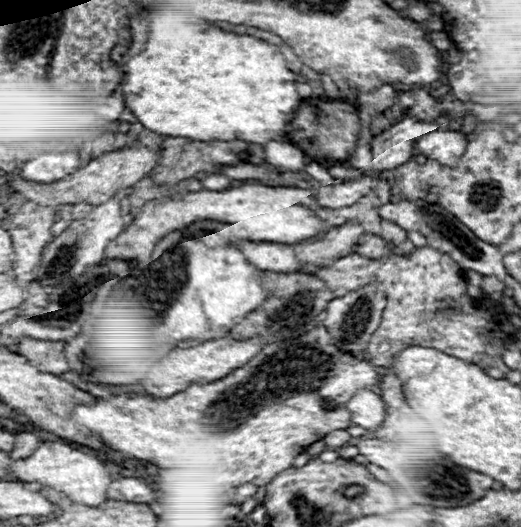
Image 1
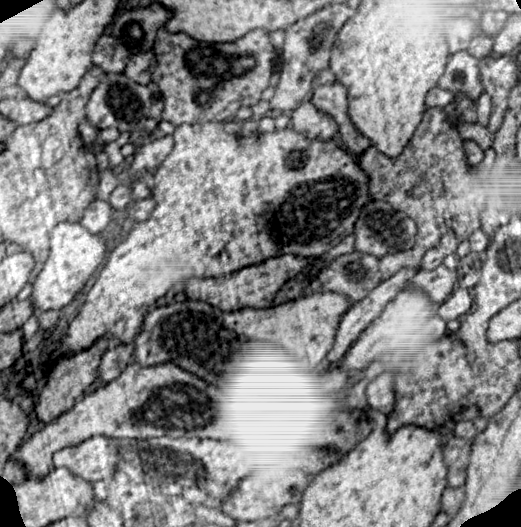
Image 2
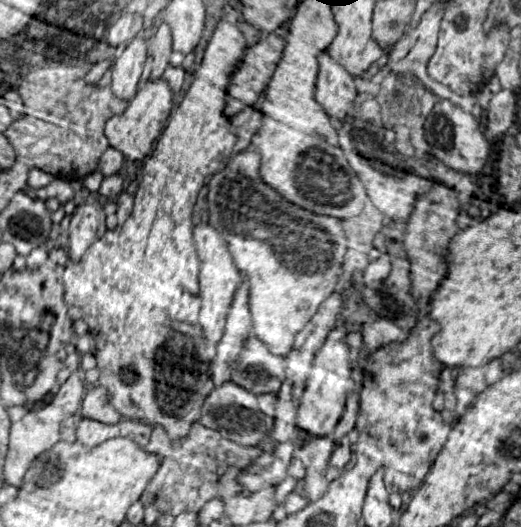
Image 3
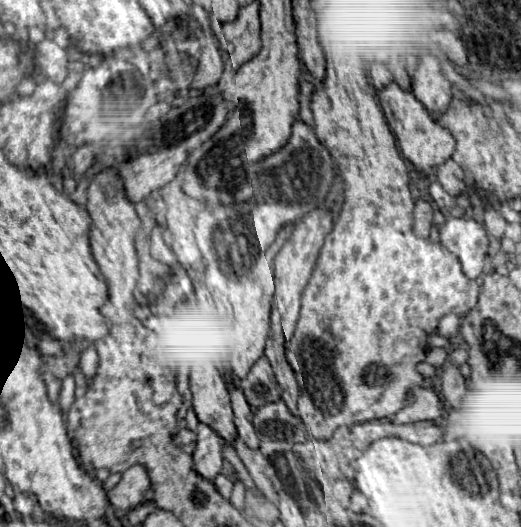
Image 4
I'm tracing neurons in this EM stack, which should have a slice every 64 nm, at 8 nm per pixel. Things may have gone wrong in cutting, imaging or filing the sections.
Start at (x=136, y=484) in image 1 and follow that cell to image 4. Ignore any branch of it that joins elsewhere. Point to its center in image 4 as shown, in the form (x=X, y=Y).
(x=451, y=176)

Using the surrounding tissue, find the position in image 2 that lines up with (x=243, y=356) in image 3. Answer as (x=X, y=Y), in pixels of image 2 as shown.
(x=342, y=270)

